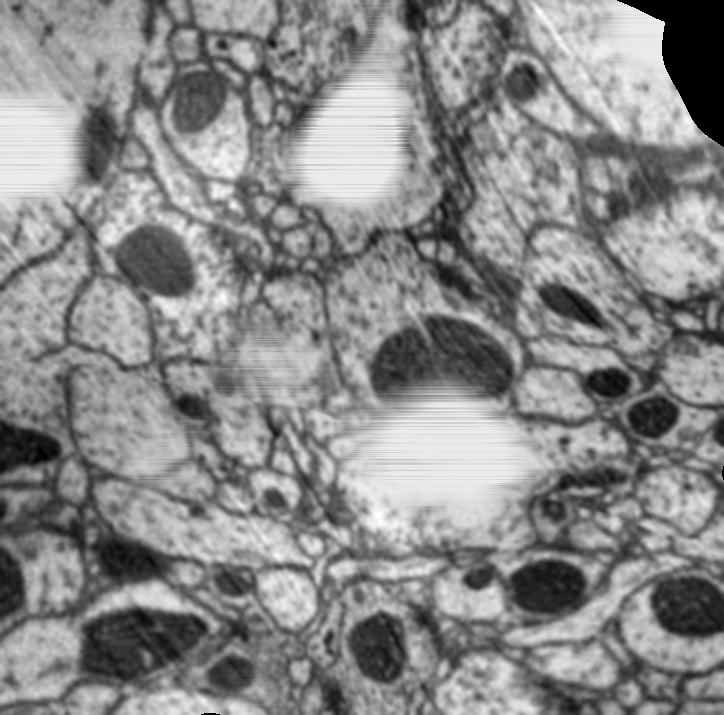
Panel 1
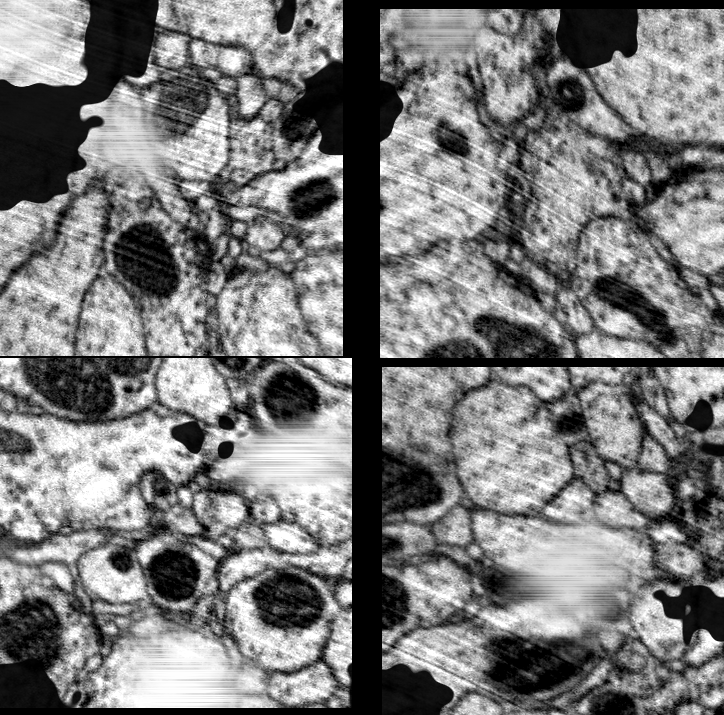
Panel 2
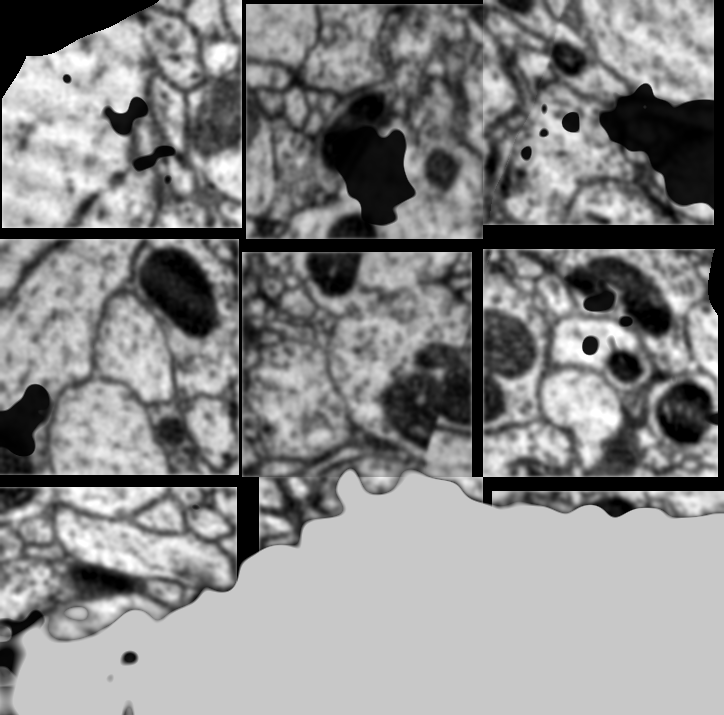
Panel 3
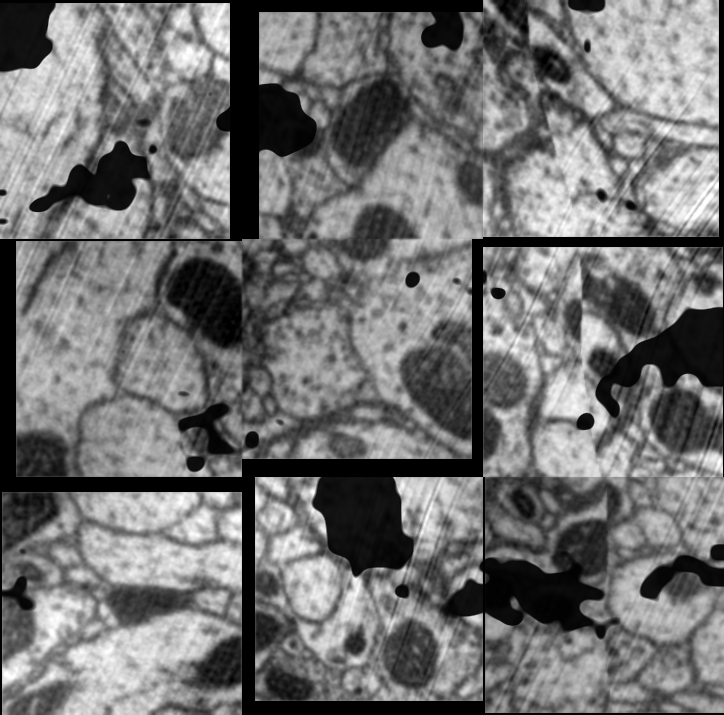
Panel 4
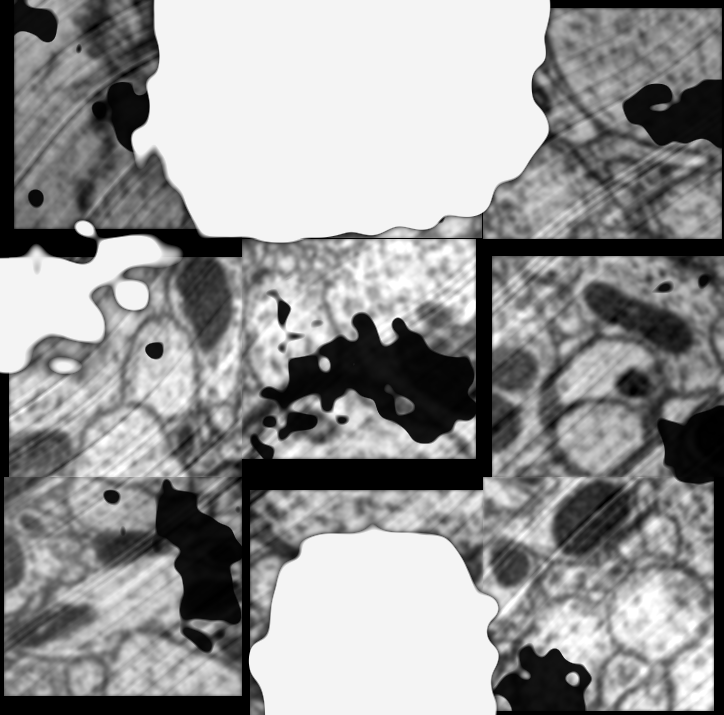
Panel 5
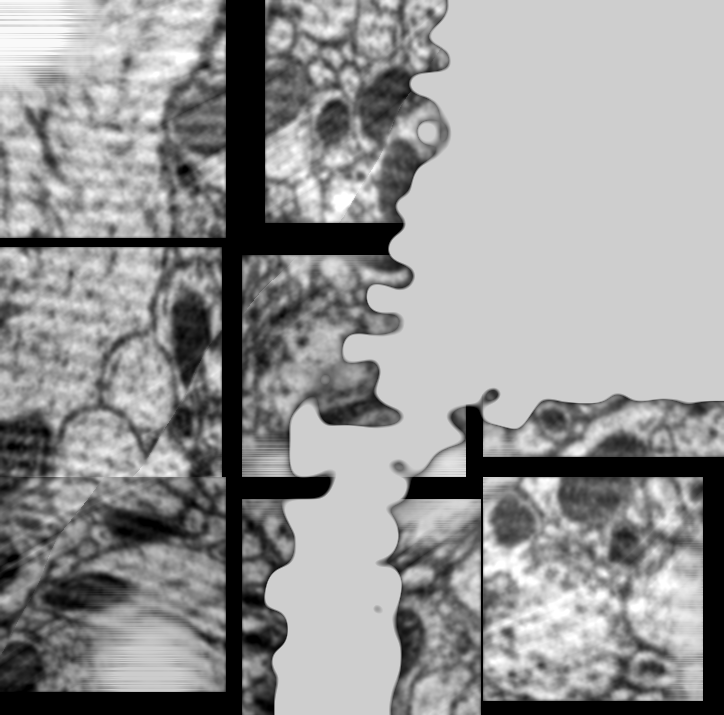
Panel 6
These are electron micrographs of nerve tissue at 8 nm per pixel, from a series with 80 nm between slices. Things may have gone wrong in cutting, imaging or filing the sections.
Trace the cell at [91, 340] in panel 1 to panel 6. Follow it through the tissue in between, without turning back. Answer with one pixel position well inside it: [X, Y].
[136, 380]

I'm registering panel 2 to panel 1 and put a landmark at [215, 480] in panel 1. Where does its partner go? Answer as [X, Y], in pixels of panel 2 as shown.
[590, 495]

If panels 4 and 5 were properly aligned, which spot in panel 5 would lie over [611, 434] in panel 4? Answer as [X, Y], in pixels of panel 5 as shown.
[643, 450]

